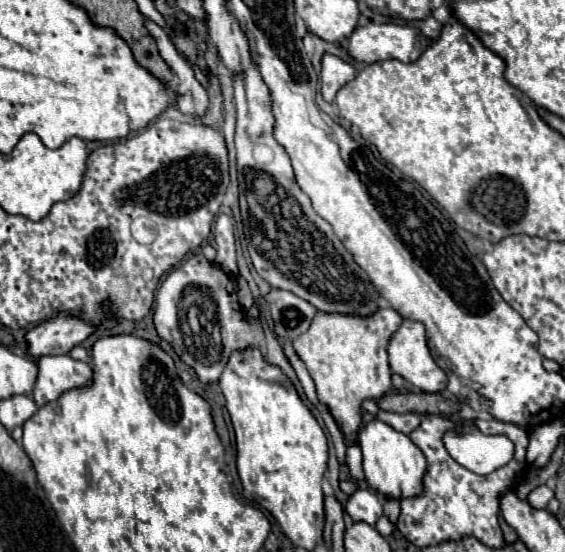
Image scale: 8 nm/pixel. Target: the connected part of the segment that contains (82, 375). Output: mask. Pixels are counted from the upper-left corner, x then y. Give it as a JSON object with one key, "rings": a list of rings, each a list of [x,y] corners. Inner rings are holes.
{"rings":[[[69,354],[43,356],[37,366],[39,374],[33,390],[33,400],[37,406],[53,402],[61,396],[61,392],[77,388],[77,384],[85,384],[85,380],[89,380],[89,364],[75,360]]]}

